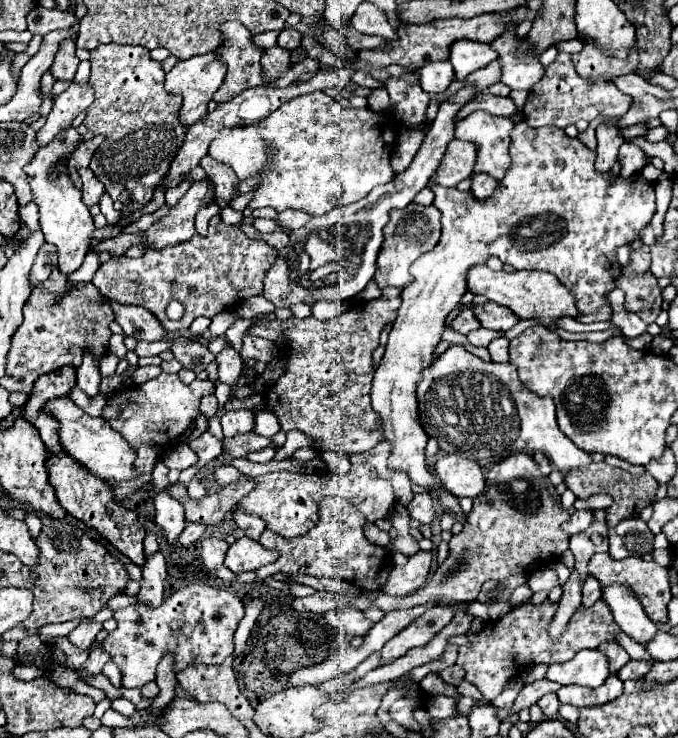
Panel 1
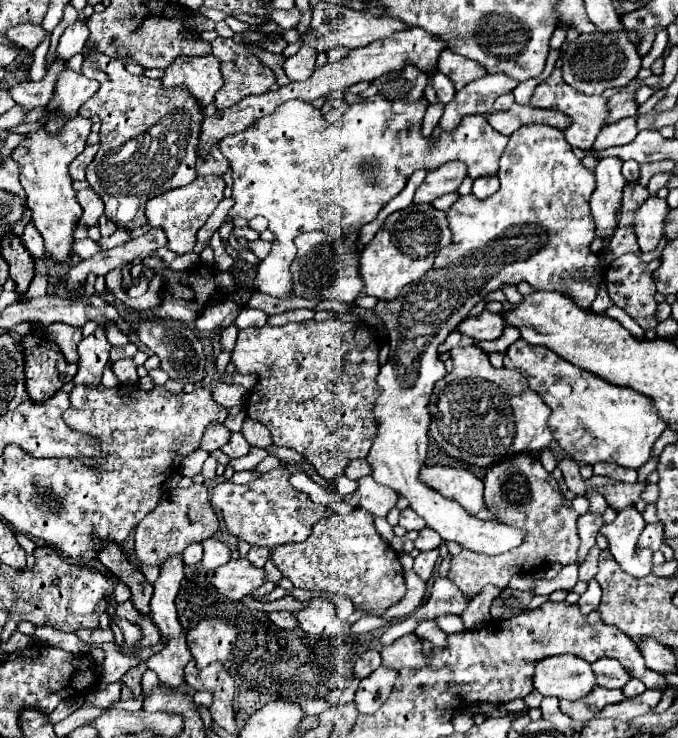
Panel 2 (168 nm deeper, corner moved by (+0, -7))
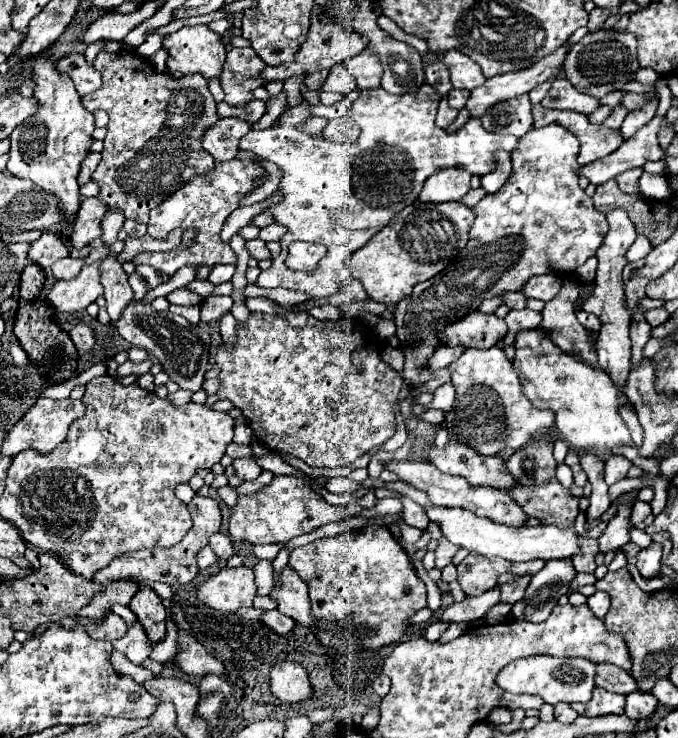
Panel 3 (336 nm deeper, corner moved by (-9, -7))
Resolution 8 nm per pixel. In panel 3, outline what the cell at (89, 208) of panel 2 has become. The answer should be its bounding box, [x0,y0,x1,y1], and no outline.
[71,198,107,250]

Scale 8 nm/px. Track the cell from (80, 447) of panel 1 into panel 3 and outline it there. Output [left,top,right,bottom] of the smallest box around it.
[3,398,85,456]

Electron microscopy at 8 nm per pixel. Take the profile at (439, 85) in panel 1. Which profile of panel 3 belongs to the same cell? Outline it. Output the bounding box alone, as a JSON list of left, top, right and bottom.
[449,90,469,110]

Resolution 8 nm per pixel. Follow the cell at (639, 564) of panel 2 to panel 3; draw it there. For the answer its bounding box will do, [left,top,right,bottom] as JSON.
[631,500,651,526]

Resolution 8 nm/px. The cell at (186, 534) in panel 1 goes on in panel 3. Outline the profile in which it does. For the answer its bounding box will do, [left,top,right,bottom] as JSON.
[197,546,217,570]

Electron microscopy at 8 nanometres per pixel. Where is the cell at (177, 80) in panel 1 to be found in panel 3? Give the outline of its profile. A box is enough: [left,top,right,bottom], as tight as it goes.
[163,26,225,80]

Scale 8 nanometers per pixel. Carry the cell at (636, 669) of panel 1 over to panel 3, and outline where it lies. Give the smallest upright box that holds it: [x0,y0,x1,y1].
[625,692,659,720]

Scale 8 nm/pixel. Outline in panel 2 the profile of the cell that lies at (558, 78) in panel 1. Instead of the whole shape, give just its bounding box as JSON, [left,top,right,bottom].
[530,66,608,150]

